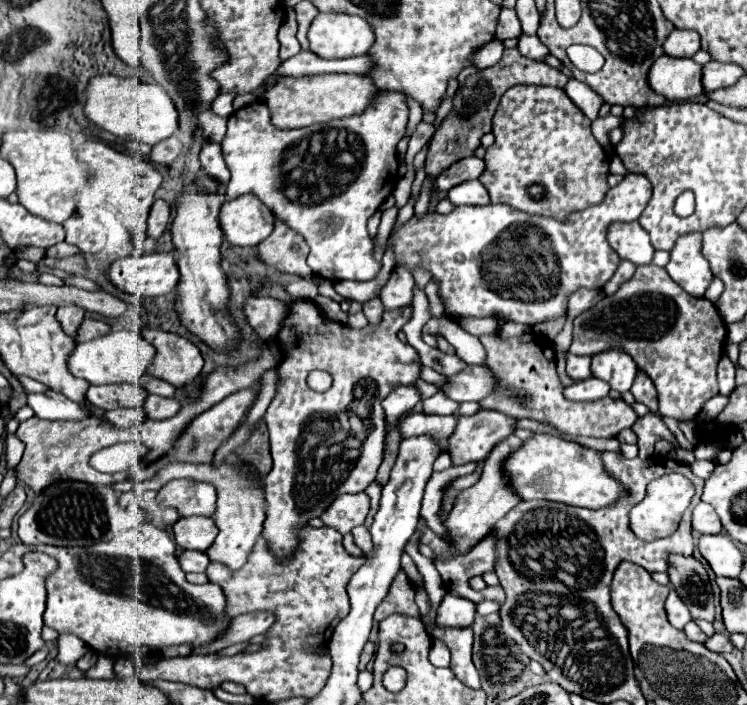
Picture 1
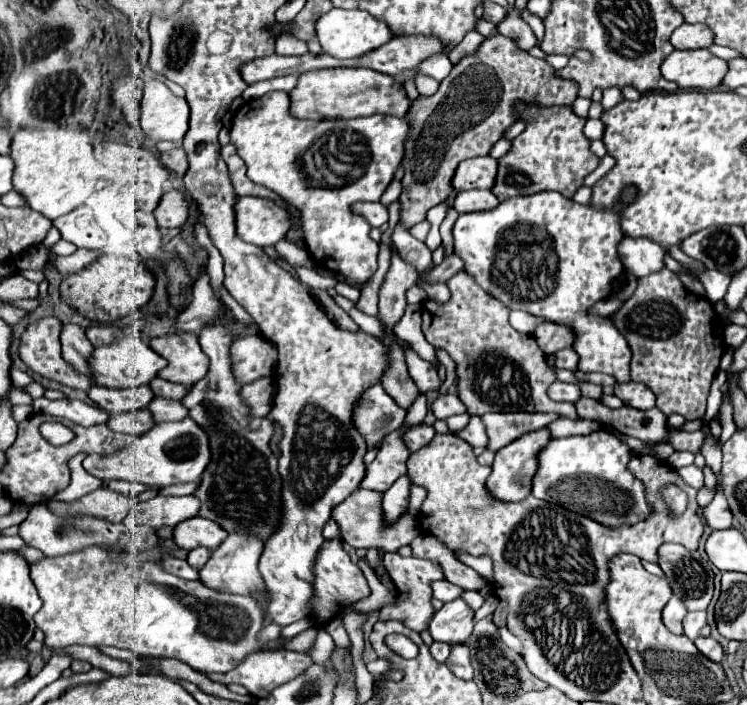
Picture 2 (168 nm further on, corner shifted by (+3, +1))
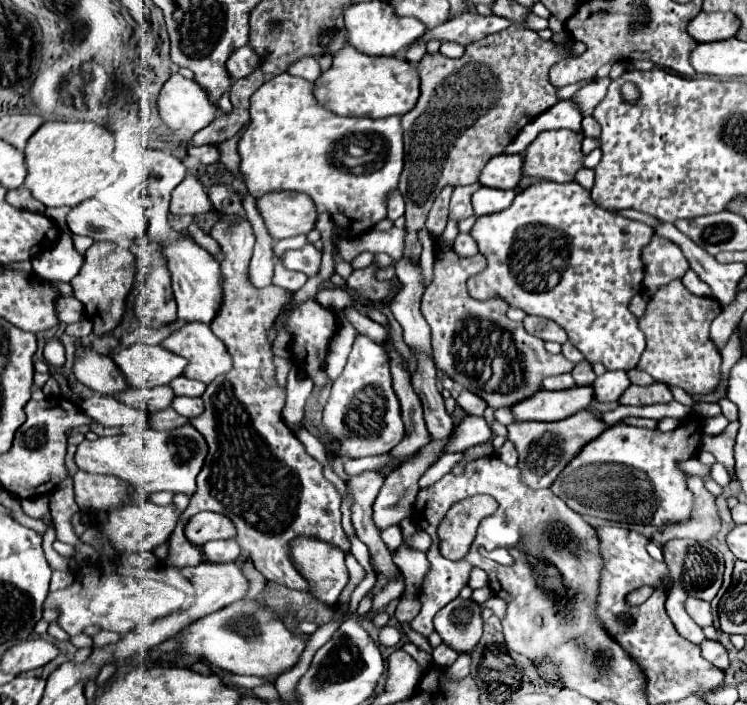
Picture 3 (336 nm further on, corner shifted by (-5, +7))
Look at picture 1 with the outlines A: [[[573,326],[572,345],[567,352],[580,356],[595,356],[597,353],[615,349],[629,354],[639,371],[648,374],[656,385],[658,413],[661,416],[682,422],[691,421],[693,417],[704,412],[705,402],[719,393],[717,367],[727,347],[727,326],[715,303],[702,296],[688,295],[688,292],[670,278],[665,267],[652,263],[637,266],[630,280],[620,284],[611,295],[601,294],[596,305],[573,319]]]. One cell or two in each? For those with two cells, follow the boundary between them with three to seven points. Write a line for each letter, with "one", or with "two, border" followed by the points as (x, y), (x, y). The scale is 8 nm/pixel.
A: one

